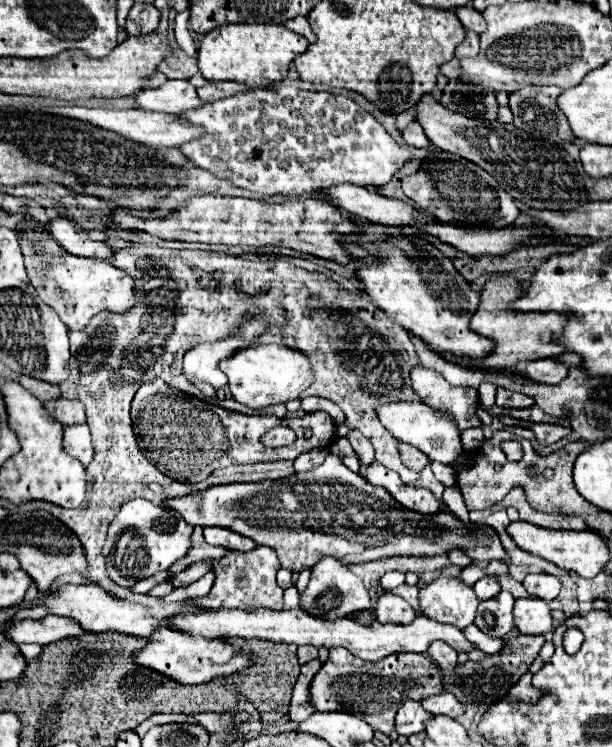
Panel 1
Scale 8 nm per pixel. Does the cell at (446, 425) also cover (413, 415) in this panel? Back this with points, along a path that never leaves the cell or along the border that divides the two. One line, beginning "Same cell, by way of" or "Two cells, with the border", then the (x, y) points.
Same cell, by way of (426, 430)

